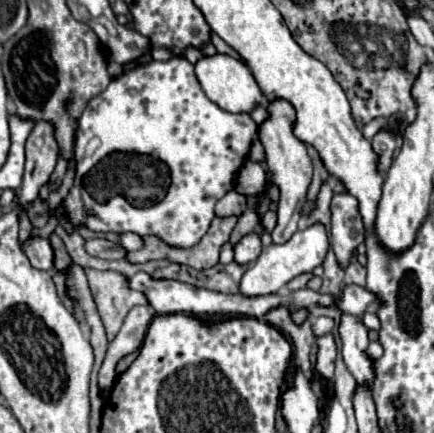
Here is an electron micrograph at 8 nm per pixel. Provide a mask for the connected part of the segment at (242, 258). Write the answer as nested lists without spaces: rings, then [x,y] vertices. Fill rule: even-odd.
[[[252,232],[252,234],[244,236],[236,244],[236,248],[234,248],[234,262],[240,264],[240,266],[248,266],[248,264],[252,264],[258,258],[260,252],[262,252],[260,236],[256,232]]]

